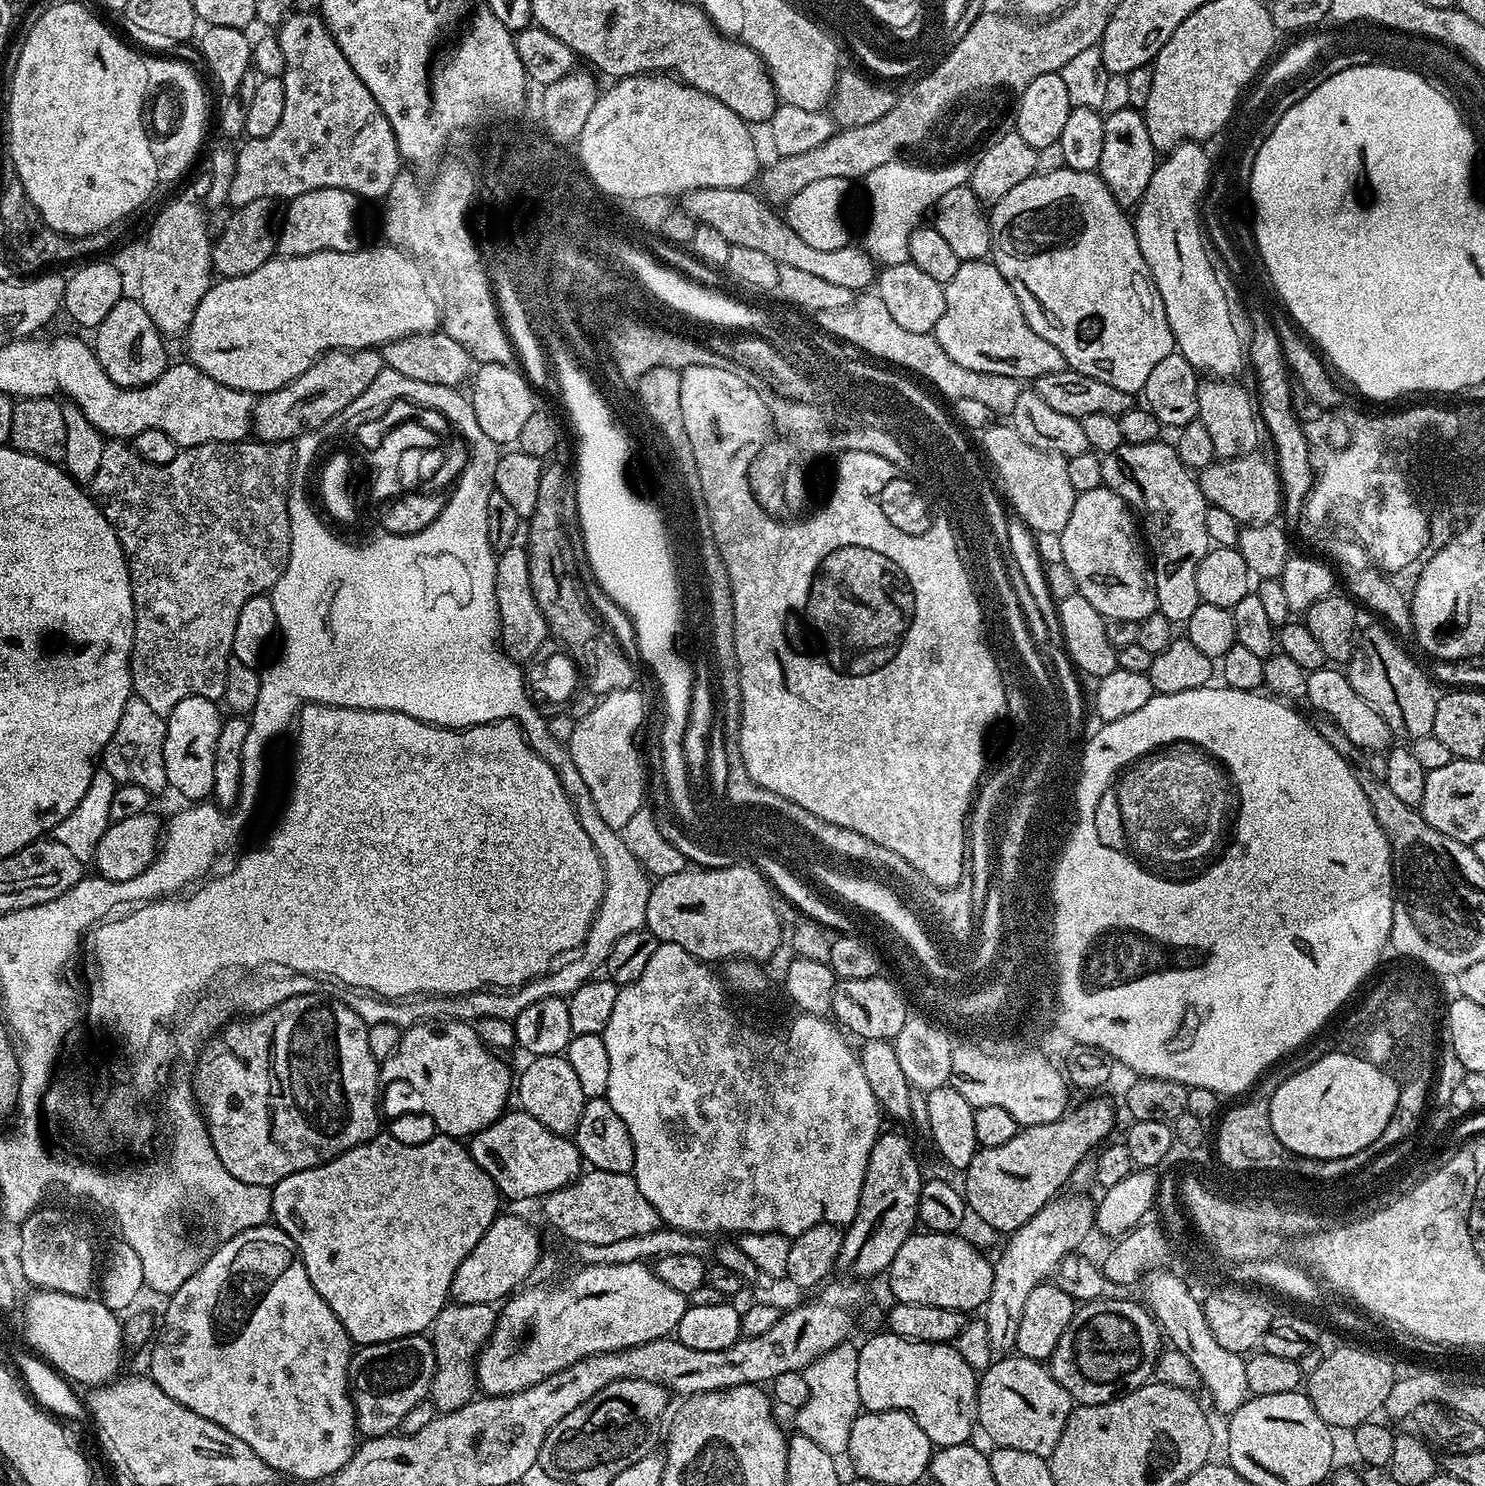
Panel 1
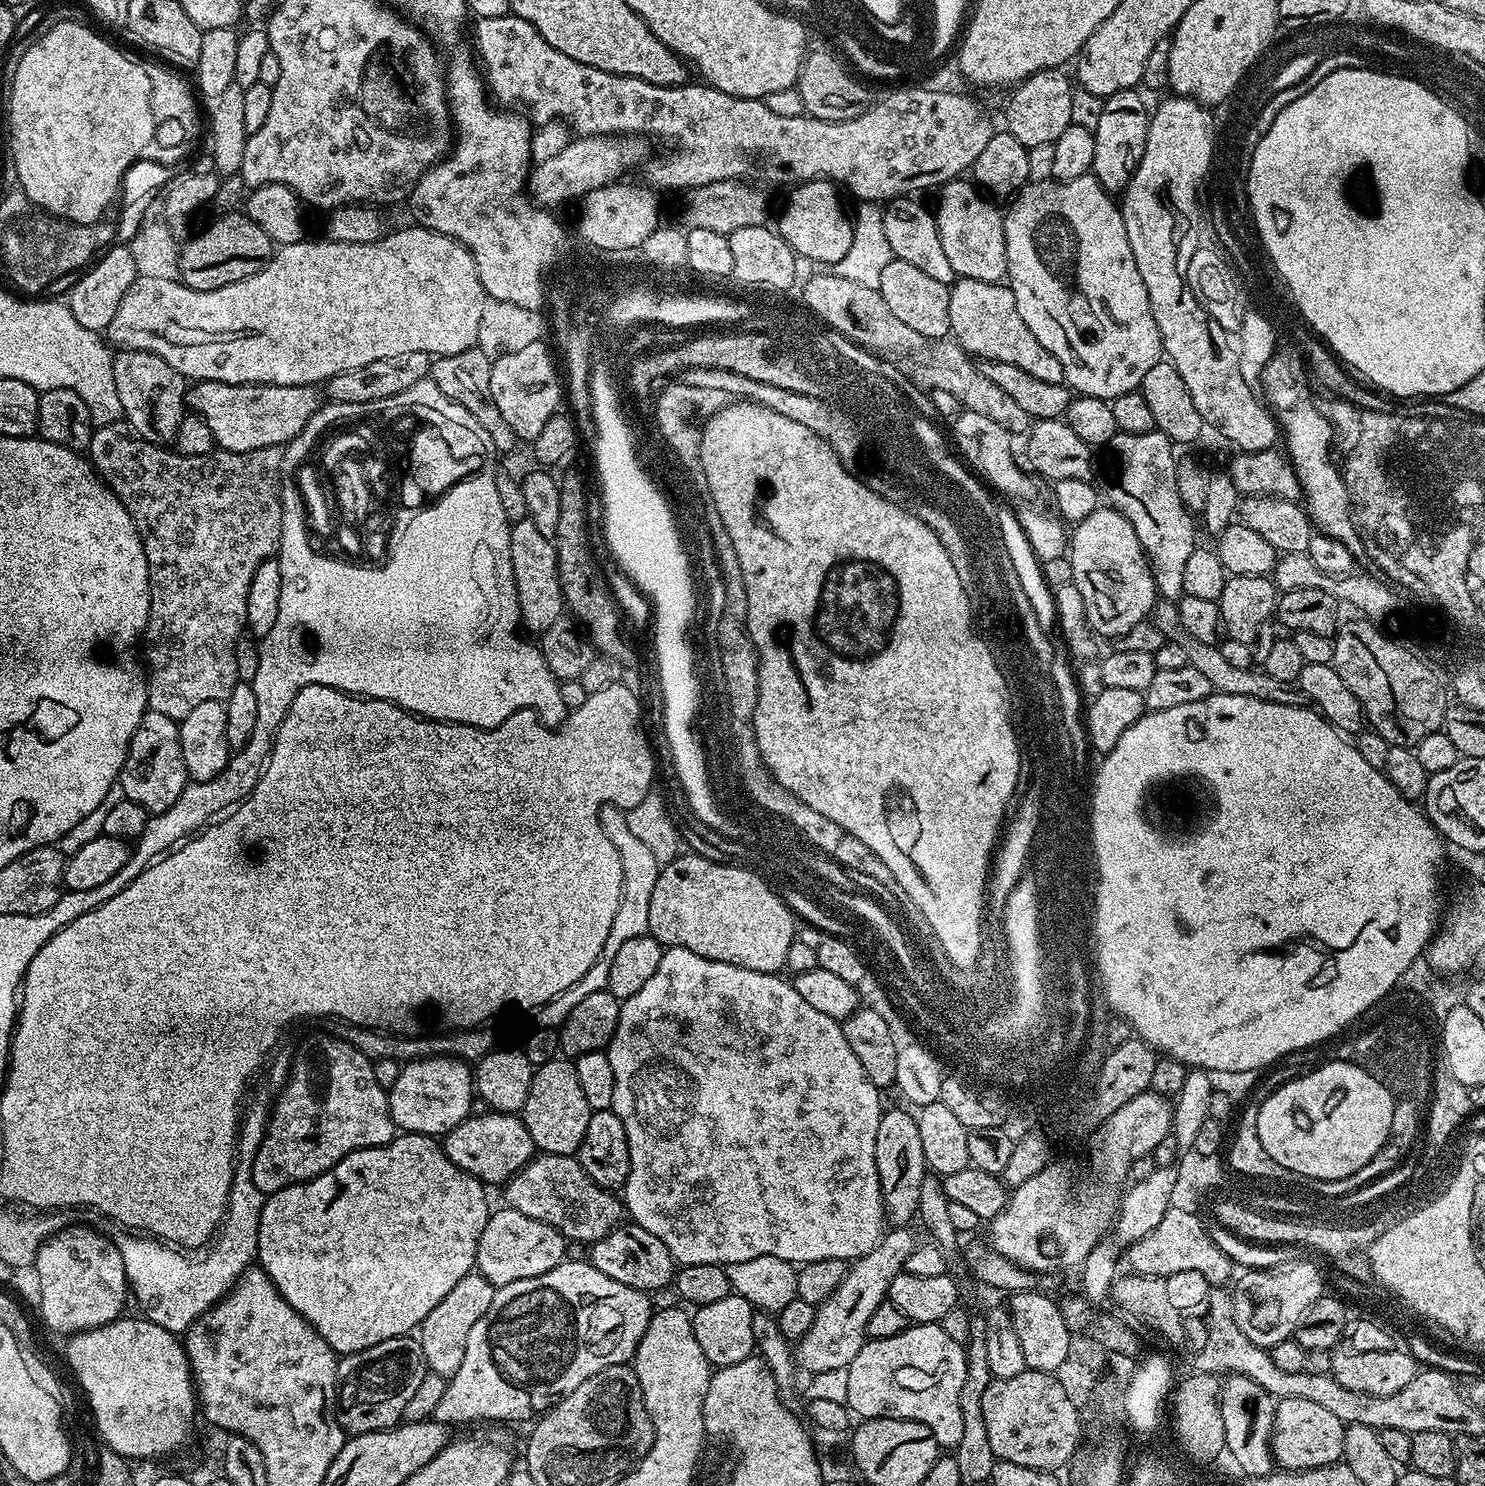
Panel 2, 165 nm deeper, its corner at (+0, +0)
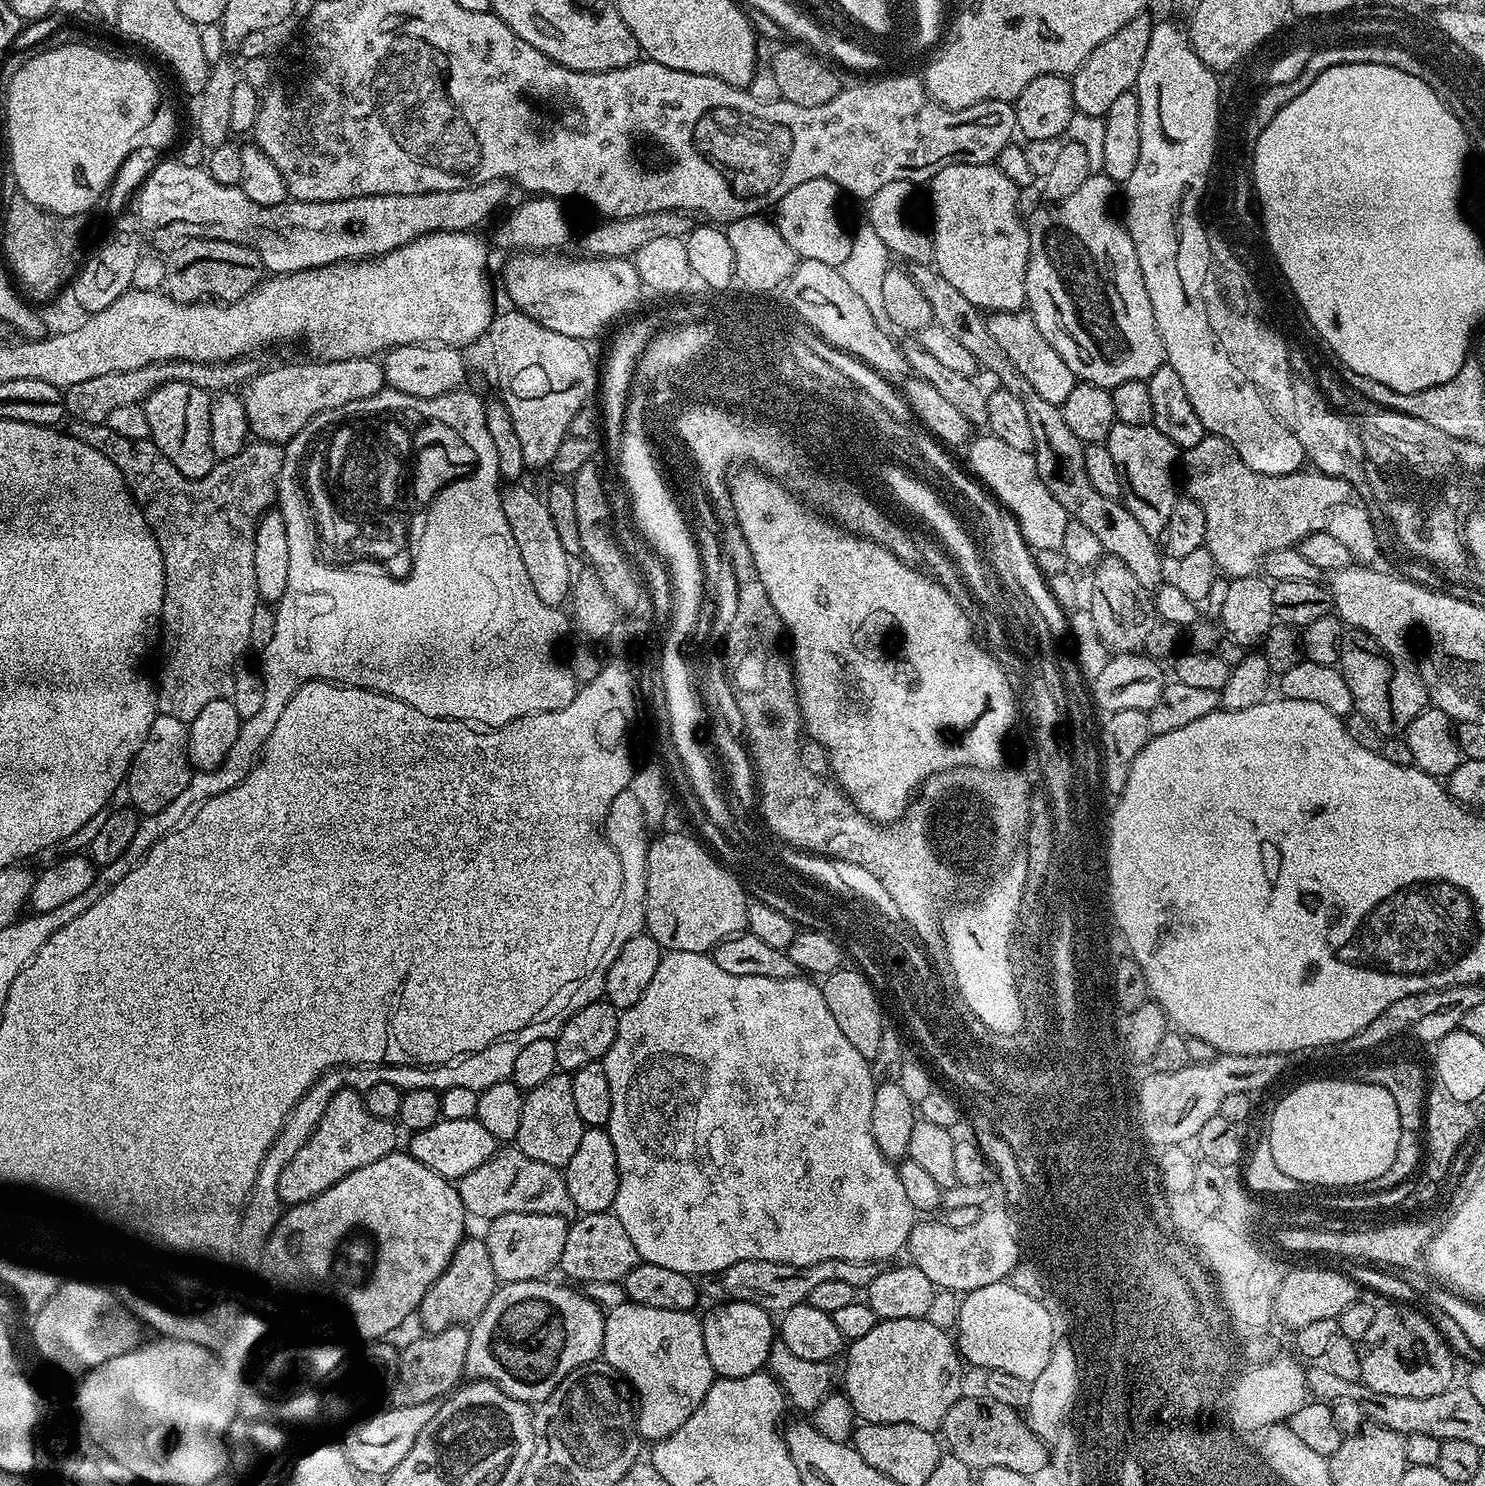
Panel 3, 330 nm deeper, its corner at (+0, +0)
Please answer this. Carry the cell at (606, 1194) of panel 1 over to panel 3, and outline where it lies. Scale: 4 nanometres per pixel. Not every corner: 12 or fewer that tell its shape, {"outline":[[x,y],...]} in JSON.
{"outline":[[501,1147],[458,1181],[465,1213],[577,1211],[554,1165]]}

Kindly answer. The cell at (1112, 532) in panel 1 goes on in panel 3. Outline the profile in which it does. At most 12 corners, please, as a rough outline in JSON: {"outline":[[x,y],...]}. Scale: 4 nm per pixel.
{"outline":[[1115,556],[1088,607],[1113,653],[1143,651],[1155,599]]}

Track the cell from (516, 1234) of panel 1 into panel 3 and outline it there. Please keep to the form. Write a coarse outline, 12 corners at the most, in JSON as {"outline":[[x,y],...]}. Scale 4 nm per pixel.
{"outline":[[502,1214],[487,1225],[497,1281],[557,1271],[569,1221]]}

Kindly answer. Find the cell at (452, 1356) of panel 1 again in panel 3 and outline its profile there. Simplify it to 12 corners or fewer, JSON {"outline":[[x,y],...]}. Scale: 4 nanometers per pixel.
{"outline":[[465,1238],[418,1309],[423,1331],[467,1325],[498,1281],[483,1239]]}

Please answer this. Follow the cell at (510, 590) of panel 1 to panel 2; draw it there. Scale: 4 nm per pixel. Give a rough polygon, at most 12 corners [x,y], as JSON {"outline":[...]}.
{"outline":[[532,520],[510,534],[521,625],[566,612],[555,543]]}

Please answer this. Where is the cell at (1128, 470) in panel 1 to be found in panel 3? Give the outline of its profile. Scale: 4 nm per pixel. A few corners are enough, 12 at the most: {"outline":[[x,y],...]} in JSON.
{"outline":[[1118,422],[1106,443],[1122,503],[1149,535],[1178,499],[1174,442]]}

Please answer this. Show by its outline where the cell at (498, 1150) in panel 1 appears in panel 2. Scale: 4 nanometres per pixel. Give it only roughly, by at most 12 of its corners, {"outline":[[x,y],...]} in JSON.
{"outline":[[473,1114],[443,1136],[454,1166],[503,1186],[537,1146],[519,1115]]}

